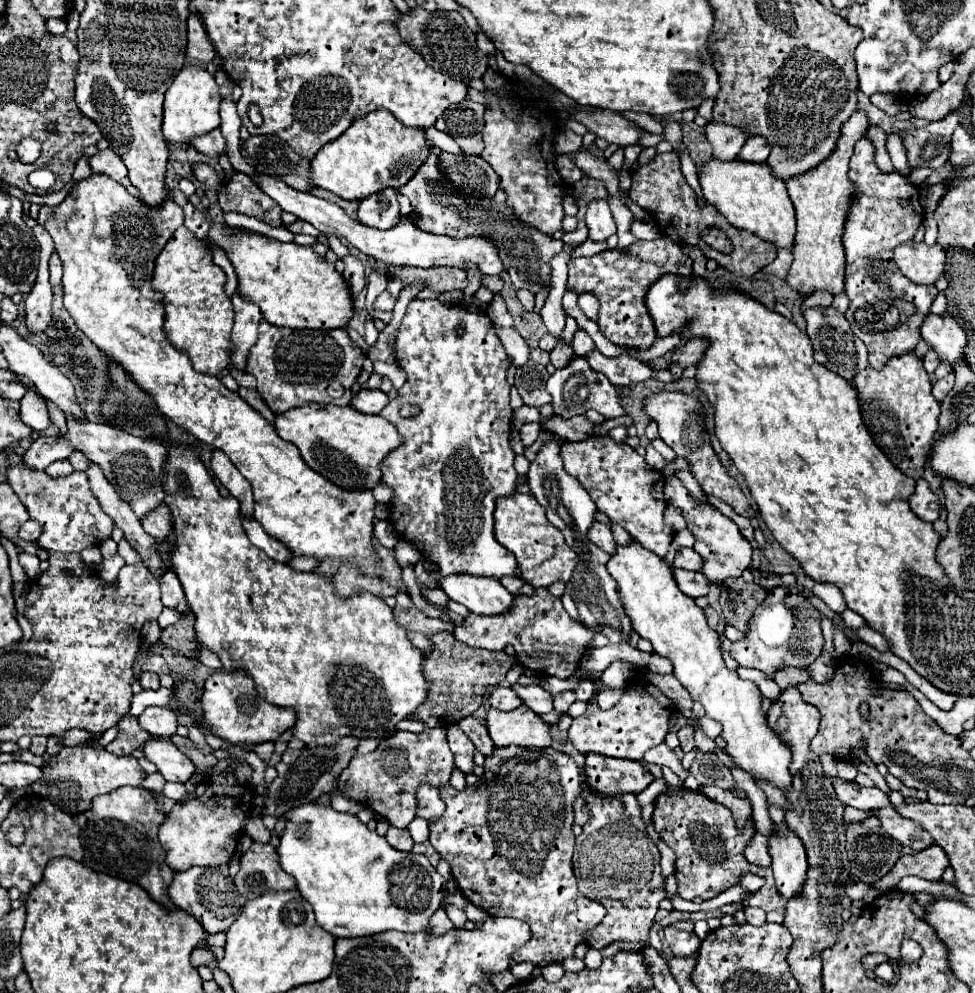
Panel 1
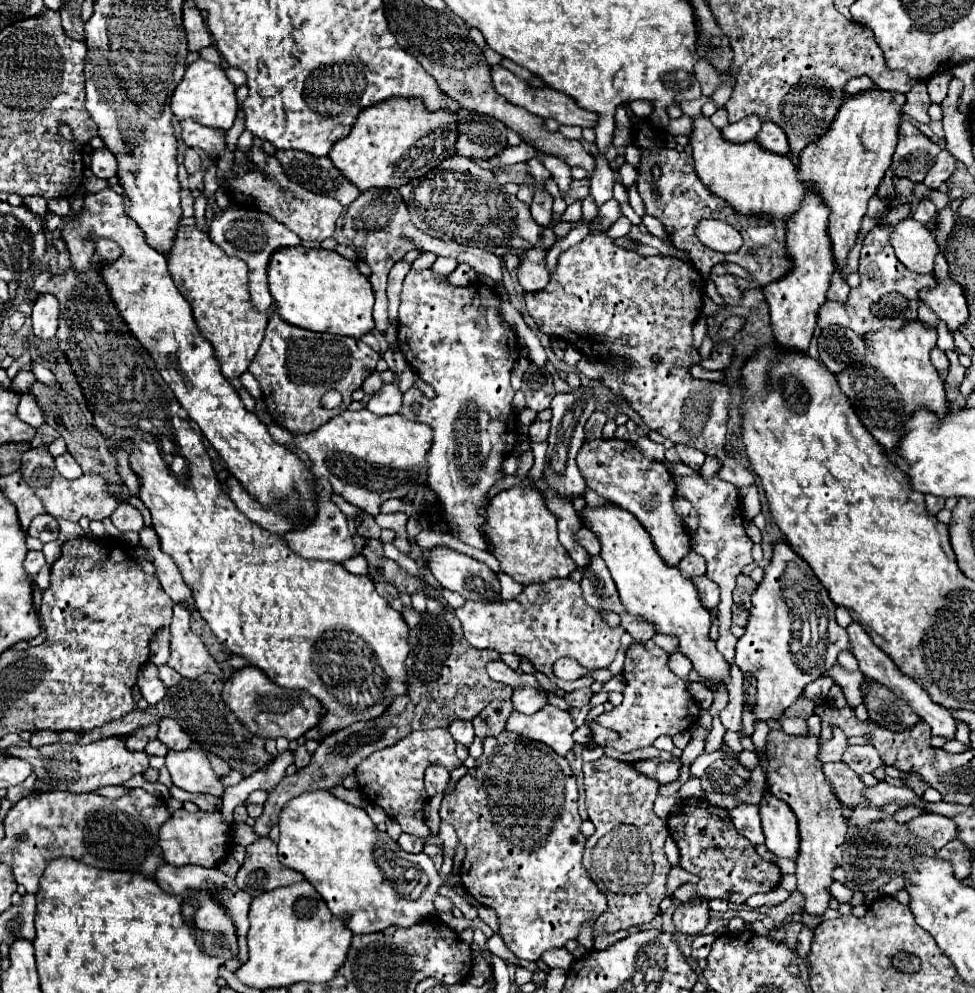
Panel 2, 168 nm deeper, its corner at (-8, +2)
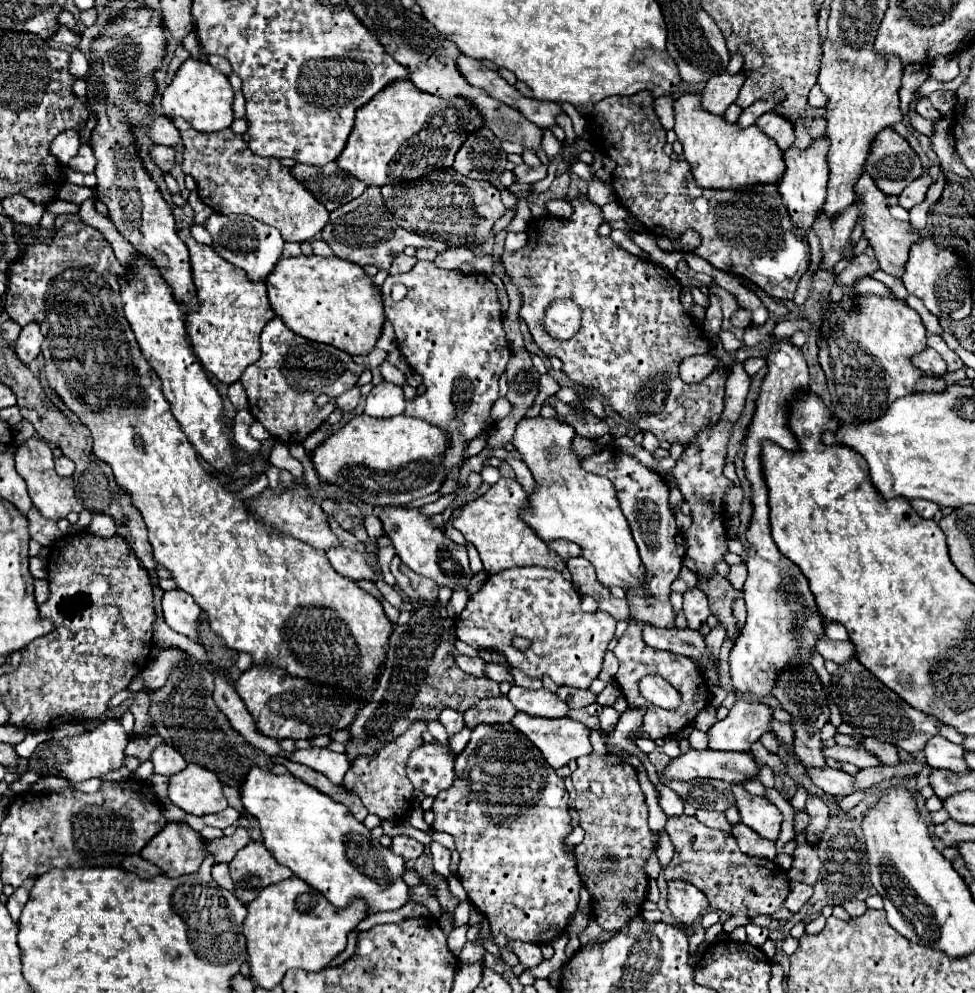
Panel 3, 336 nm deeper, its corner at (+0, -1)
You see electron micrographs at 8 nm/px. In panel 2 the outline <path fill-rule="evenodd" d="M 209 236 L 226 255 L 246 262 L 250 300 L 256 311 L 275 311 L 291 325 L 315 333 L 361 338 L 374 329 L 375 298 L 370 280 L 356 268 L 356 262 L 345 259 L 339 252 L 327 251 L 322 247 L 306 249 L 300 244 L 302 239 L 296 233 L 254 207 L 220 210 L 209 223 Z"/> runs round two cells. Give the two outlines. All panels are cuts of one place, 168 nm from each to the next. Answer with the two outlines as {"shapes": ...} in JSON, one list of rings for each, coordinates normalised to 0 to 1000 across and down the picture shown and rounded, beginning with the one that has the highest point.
{"shapes":[[[[237,210],[222,215],[214,225],[214,238],[232,257],[243,259],[251,263],[254,268],[255,296],[258,308],[263,313],[272,314],[279,312],[280,301],[275,292],[274,267],[279,255],[291,249],[309,247],[310,241],[296,233],[284,221],[264,210]]],[[[310,247],[287,250],[275,262],[274,285],[280,301],[279,313],[298,327],[363,340],[370,340],[385,329],[385,300],[378,280],[369,275],[365,264],[344,252],[314,251]]]]}

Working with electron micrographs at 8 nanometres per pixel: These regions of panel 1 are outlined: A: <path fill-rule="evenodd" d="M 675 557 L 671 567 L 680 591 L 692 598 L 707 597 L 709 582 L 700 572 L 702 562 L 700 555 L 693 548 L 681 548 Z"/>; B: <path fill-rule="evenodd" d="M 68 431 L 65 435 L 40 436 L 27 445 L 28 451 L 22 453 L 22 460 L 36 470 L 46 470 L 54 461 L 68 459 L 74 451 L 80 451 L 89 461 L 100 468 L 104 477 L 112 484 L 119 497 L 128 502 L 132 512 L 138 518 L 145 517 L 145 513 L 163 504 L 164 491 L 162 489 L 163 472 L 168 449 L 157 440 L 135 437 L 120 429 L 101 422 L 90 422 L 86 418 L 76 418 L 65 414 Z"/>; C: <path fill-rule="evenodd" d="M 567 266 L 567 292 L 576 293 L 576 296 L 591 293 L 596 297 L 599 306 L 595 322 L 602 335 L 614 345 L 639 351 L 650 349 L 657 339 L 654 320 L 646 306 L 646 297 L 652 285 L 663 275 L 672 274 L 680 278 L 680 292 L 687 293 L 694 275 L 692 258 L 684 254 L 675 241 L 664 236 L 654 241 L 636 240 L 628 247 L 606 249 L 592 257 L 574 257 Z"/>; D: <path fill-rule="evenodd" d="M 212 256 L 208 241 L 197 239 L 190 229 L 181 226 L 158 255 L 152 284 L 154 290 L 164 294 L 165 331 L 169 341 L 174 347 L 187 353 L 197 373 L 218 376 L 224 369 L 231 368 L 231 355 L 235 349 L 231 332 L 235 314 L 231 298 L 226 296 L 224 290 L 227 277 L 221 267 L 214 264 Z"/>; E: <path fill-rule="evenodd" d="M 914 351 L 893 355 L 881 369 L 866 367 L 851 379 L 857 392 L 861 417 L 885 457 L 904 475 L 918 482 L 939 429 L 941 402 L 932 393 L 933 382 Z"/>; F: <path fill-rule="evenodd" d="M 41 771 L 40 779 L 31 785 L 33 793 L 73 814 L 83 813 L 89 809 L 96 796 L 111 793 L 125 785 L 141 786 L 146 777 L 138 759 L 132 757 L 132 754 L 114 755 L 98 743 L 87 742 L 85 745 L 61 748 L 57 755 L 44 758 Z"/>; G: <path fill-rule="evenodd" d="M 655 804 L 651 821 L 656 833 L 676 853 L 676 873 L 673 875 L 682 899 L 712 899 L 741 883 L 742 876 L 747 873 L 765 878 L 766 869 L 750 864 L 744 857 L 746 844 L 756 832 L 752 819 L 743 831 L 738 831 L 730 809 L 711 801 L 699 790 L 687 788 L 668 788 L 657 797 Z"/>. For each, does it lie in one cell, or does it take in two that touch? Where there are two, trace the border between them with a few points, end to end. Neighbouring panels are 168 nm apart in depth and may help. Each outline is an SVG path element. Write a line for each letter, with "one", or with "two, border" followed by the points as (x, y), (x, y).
A: two, border (673, 568), (686, 569), (699, 570)
B: one
C: one
D: one
E: one
F: one
G: one

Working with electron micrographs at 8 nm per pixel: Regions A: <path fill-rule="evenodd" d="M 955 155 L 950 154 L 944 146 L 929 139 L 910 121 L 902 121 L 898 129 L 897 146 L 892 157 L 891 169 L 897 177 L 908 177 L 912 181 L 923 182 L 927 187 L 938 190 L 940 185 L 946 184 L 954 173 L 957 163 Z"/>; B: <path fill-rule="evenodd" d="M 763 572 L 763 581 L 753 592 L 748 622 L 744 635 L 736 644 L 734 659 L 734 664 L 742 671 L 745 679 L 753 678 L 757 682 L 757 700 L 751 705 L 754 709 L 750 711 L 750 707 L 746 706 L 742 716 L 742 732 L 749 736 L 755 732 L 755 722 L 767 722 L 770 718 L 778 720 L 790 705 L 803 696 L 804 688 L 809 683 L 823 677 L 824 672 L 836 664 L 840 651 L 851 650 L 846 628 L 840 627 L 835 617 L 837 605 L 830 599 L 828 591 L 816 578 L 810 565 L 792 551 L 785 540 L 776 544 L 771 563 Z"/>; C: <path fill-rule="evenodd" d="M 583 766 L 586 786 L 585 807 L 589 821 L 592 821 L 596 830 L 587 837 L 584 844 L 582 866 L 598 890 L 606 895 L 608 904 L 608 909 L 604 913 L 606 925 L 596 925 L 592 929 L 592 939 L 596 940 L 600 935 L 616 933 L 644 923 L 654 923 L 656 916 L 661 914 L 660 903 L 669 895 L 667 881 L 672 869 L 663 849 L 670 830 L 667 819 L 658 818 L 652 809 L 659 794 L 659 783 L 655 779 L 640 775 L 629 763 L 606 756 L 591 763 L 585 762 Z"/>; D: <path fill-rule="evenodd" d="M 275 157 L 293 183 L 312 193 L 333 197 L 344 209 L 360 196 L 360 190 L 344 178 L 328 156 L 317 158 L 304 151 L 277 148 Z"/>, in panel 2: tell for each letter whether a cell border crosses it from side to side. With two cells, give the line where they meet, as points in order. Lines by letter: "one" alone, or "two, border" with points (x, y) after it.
A: two, border (942, 146), (931, 168), (925, 174), (923, 181)
B: one
C: one
D: one

